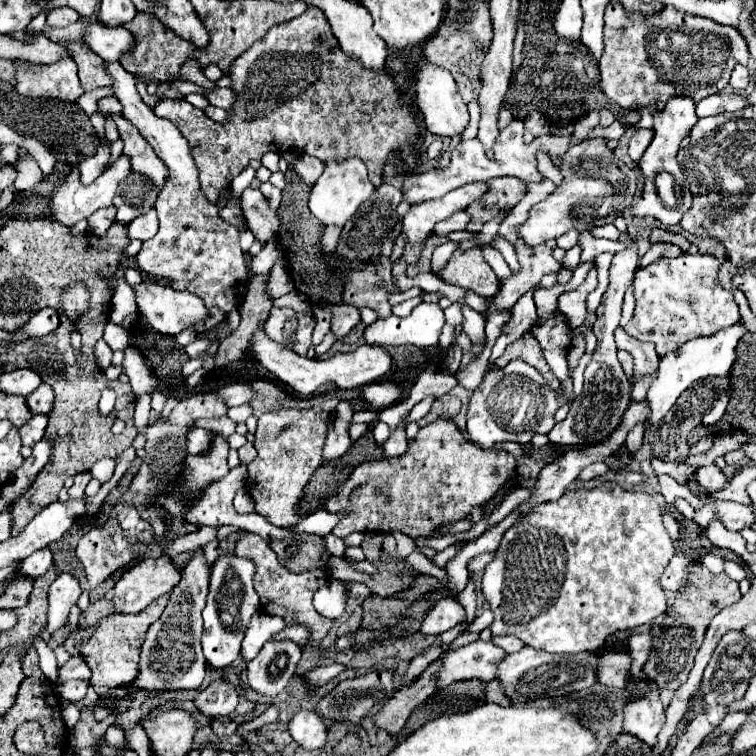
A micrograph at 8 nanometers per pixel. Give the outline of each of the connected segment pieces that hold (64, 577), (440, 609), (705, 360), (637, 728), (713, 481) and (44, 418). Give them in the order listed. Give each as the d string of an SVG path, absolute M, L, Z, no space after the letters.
M60 573L56 581L50 585L48 593L48 619L42 633L54 635L68 619L70 609L76 605L78 597L82 595L80 581L72 573Z
M450 597L436 601L422 619L420 631L424 635L440 635L464 619L464 607Z
M738 321L736 325L732 327L726 327L726 329L720 329L716 331L714 335L710 337L698 337L698 339L692 339L688 343L684 343L680 349L676 349L674 353L668 353L660 359L660 369L658 369L658 377L656 381L652 383L650 391L648 391L648 405L652 409L652 415L650 415L650 421L648 425L652 423L658 423L670 409L672 405L676 403L676 399L694 383L694 381L700 381L700 379L706 379L706 377L724 377L730 373L730 367L732 367L732 361L734 361L734 349L738 345L738 341L742 339L742 335L746 333L746 325L744 321Z
M650 683L650 691L644 697L638 697L624 705L622 717L624 717L624 731L640 737L650 747L656 745L658 731L664 723L664 705L660 701L660 689L656 683Z
M714 463L712 465L706 465L706 467L700 467L696 471L696 481L698 485L708 491L708 493L714 493L718 489L722 489L726 485L726 475L722 473L720 467L716 467Z
M34 415L24 427L22 427L22 445L28 445L32 447L36 441L40 441L40 437L44 437L44 431L46 431L46 425L48 425L48 415Z

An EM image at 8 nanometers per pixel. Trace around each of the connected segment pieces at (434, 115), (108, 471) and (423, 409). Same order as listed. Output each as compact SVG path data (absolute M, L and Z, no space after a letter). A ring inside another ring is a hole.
M422 59L422 63L418 65L416 71L416 103L420 107L420 111L424 113L424 121L426 121L426 129L438 137L462 137L468 123L470 123L470 113L466 103L462 101L462 97L456 91L456 83L454 77L446 71L440 69L436 65L432 65L430 61Z
M106 457L97 461L90 469L90 473L93 478L98 479L103 484L112 477L115 465L114 459Z
M428 395L428 397L422 399L418 405L414 405L412 411L408 413L408 423L410 423L410 421L418 421L418 419L422 419L422 417L430 411L430 407L432 407L434 401L436 401L436 397L434 397L434 395Z

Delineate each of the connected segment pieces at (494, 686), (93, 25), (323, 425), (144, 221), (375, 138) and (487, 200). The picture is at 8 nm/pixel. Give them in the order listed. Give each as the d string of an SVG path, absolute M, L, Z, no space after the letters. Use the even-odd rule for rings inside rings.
M490 681L490 683L486 683L486 691L484 691L484 695L486 695L486 701L488 701L488 703L510 705L510 699L504 695L502 687L498 685L498 681Z
M92 19L86 23L84 43L104 61L118 61L124 51L132 49L134 39L124 27L108 27L98 19Z
M330 399L308 409L282 409L278 413L266 413L258 419L254 441L258 455L248 465L248 491L254 499L256 513L264 515L272 525L290 527L310 515L300 509L300 501L304 497L304 487L322 465L322 447L330 415L336 405L338 399Z
M148 209L148 213L142 213L138 215L130 227L128 227L128 233L130 233L130 239L142 239L142 241L148 241L156 235L158 231L158 217L156 217L156 209Z
M308 7L306 13L302 13L300 17L292 19L292 21L288 21L288 23L280 23L280 25L272 27L260 41L256 41L246 53L242 53L242 55L232 63L232 67L230 67L230 71L228 71L228 77L230 77L230 81L232 81L232 85L234 85L232 89L234 89L234 93L236 93L236 101L234 101L232 109L228 109L228 119L226 119L224 123L216 123L216 121L208 119L203 111L200 111L185 99L168 99L168 97L164 97L164 99L162 99L160 103L156 103L156 107L154 107L154 113L156 113L158 117L164 117L164 119L172 121L172 123L180 129L180 133L186 137L186 141L188 141L188 145L190 145L192 159L194 159L196 169L198 169L200 191L204 193L204 197L206 197L210 203L216 203L220 189L228 187L230 181L232 181L238 173L242 173L242 171L248 167L248 161L252 161L252 159L262 159L262 155L268 153L268 151L284 153L284 151L292 151L292 149L300 147L302 153L312 155L312 157L318 157L318 159L324 161L324 163L328 163L328 161L346 161L346 159L358 157L358 159L362 159L364 165L368 167L368 175L370 175L370 181L372 181L374 187L380 185L382 167L384 167L384 163L386 163L386 157L388 157L392 151L400 149L400 151L402 151L400 157L406 161L406 165L408 165L408 167L414 167L414 165L416 165L416 155L414 155L414 149L410 147L410 143L416 139L418 129L416 129L416 123L414 123L414 115L412 115L412 111L410 111L410 107L408 107L408 103L410 103L408 97L402 95L402 93L398 93L398 87L396 87L396 83L388 77L388 73L368 73L358 61L352 61L352 57L348 57L346 53L340 53L340 45L338 45L334 33L330 33L328 19L324 17L324 13L322 13L318 7ZM346 81L348 81L348 85L352 85L352 87L356 87L356 89L360 87L360 93L392 93L392 101L354 101L356 97L360 99L360 93L348 93Z
M496 177L488 181L486 193L466 207L470 215L468 231L480 231L484 223L492 221L500 209L514 207L526 193L526 183L516 177Z

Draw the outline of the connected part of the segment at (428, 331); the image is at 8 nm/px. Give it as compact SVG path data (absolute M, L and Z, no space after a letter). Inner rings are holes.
M421 302L408 317L378 319L364 331L368 345L416 345L432 347L444 327L444 311L438 303Z

